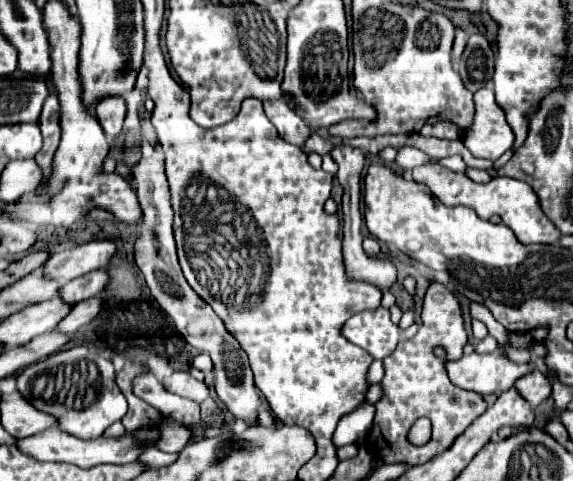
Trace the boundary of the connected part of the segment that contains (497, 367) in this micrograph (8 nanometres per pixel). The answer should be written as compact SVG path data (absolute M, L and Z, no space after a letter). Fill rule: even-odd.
M434 349L436 356L445 359L446 370L453 385L465 391L475 391L479 395L491 395L495 391L505 391L513 381L531 371L531 365L517 365L503 357L499 350L488 354L473 352L463 355L457 361L449 361L444 349Z

